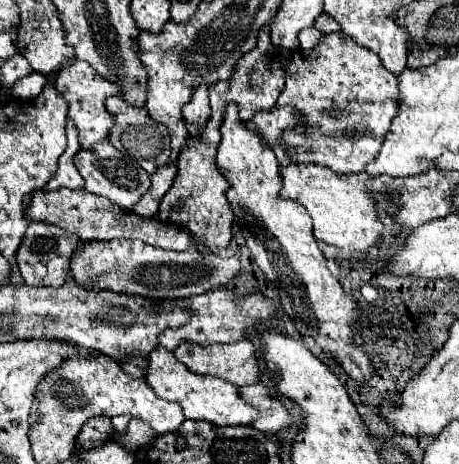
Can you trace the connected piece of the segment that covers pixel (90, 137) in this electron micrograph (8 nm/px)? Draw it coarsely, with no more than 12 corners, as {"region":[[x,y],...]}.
{"region":[[84,61],[54,87],[68,103],[80,149],[104,141],[114,117],[104,101],[120,87]]}

